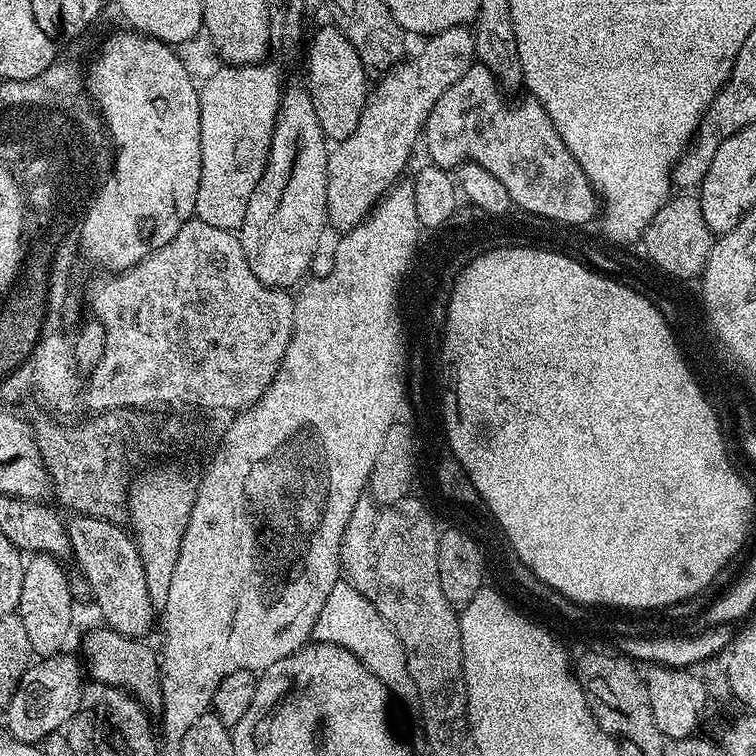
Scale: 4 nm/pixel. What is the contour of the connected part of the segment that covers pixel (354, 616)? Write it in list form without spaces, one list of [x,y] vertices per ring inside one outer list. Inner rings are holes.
[[[342,578],[336,583],[330,592],[330,597],[326,598],[326,603],[318,614],[312,637],[317,643],[338,645],[350,650],[372,674],[383,682],[393,699],[398,698],[404,705],[412,708],[419,705],[414,678],[409,676],[405,647],[402,646],[393,628],[382,618],[382,614],[374,609],[374,604],[368,598],[363,598],[347,579]]]

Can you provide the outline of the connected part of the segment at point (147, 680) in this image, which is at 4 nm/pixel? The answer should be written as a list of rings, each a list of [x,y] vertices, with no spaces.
[[[99,626],[84,640],[83,663],[86,672],[100,684],[109,684],[112,690],[123,690],[139,702],[145,712],[158,714],[162,710],[162,686],[160,685],[160,661],[158,652],[144,638],[118,634],[112,628]]]

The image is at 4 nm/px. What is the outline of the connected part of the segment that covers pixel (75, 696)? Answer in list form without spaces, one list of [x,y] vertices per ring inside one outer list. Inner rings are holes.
[[[66,655],[37,659],[26,670],[6,709],[6,727],[14,738],[27,744],[39,745],[52,732],[61,731],[81,711],[86,672],[77,657],[76,661],[74,657]]]

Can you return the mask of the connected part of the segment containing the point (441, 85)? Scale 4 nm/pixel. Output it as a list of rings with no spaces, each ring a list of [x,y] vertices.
[[[461,26],[459,28],[451,28],[450,30],[437,32],[435,36],[427,37],[427,39],[423,41],[423,44],[424,49],[422,49],[413,60],[411,60],[411,58],[401,60],[399,64],[394,64],[391,68],[387,69],[387,71],[377,79],[381,79],[377,84],[375,81],[374,87],[369,91],[368,100],[364,104],[362,114],[358,118],[358,130],[354,130],[354,134],[350,134],[350,138],[339,141],[339,143],[331,149],[328,157],[328,189],[326,190],[326,198],[328,199],[328,224],[331,225],[331,227],[334,226],[340,228],[339,230],[347,230],[353,228],[356,224],[363,222],[365,218],[368,217],[368,213],[379,204],[389,188],[403,177],[400,175],[403,174],[404,167],[407,166],[408,159],[411,158],[412,151],[415,150],[416,144],[418,148],[418,141],[421,139],[424,123],[426,123],[428,115],[432,112],[434,102],[438,102],[438,98],[442,98],[442,94],[446,90],[450,90],[450,86],[454,86],[454,82],[458,82],[458,78],[462,78],[462,74],[466,74],[470,70],[470,66],[476,60],[476,37],[473,29],[468,26]]]

